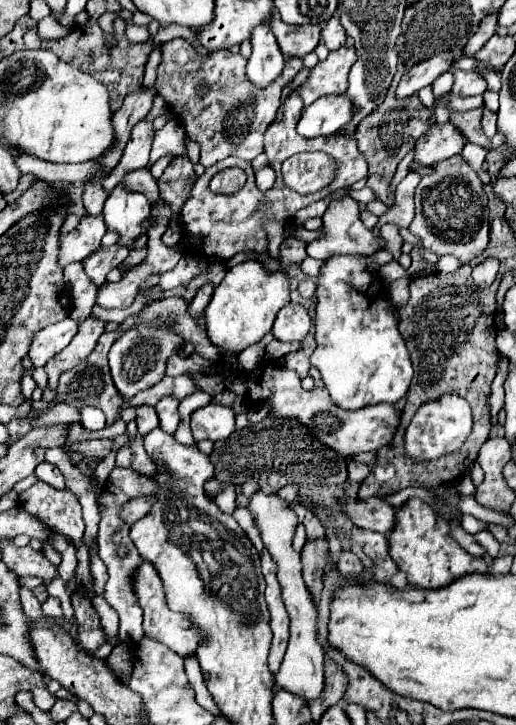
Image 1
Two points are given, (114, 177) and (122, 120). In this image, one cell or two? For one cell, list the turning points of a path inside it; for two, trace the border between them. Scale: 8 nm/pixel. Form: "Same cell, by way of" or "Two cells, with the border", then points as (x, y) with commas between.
Two cells, with the border (110, 171), (121, 161), (123, 150), (127, 145), (133, 126), (143, 118), (147, 118)

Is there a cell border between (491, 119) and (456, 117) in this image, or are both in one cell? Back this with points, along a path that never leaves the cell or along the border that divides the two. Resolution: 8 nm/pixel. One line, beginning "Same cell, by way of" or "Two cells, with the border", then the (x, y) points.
Two cells, with the border (483, 107), (482, 127), (484, 133), (490, 139)

